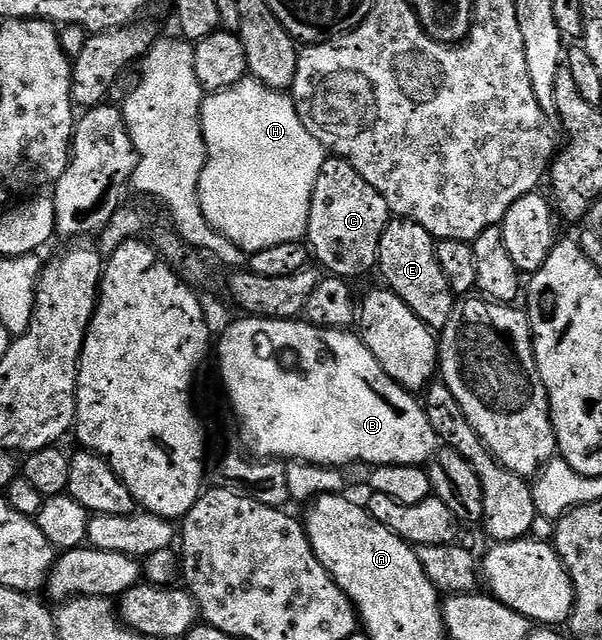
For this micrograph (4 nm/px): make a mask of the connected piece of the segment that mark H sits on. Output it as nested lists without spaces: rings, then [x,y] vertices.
[[[253,78],[240,80],[203,99],[202,133],[206,143],[206,165],[200,174],[198,197],[202,212],[213,228],[243,250],[301,241],[308,230],[310,199],[320,174],[324,149],[319,140],[308,134],[304,122],[300,122],[293,99],[286,92],[277,92]]]

